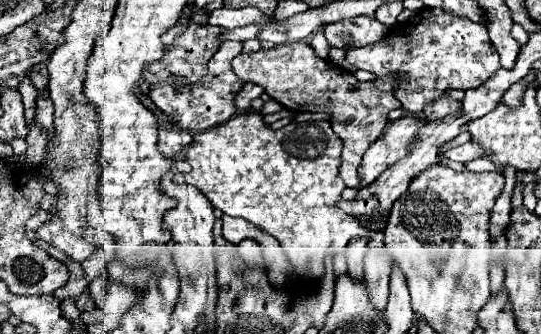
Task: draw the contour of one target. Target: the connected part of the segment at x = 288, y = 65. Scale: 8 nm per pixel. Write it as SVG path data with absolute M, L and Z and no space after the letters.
M305 42L281 44L253 54L239 54L231 64L233 72L243 82L255 82L263 86L265 92L287 110L323 112L331 116L333 130L343 140L343 164L339 168L339 176L349 188L359 184L357 166L361 164L365 150L381 136L387 124L387 114L395 108L401 108L399 100L393 98L393 88L399 82L399 76L381 76L375 82L359 82L339 64L319 58Z

